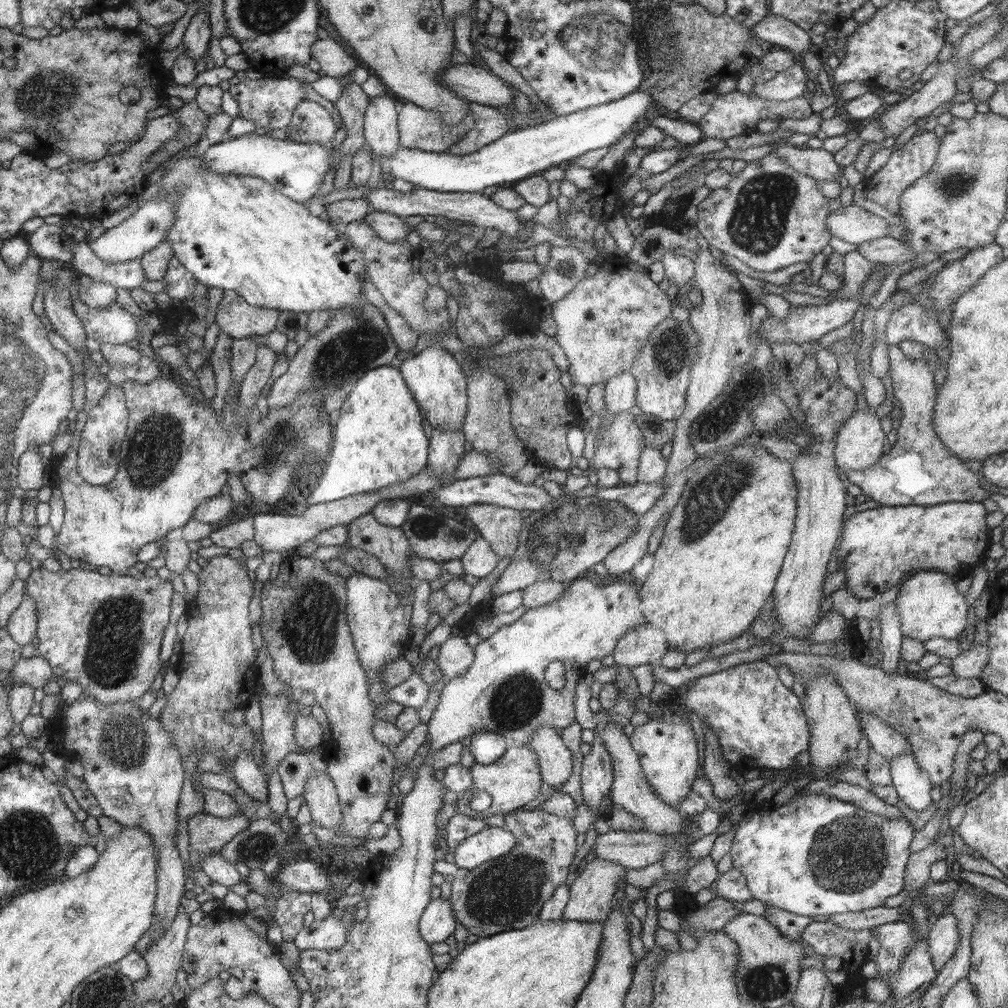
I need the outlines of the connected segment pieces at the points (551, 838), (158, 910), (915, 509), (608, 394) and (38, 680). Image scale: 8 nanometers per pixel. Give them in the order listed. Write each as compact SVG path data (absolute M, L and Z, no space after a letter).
M518 809L501 817L503 830L510 831L518 839L515 849L498 860L483 864L470 871L455 876L450 902L456 916L455 920L470 934L490 937L508 930L523 930L540 921L543 906L559 886L566 882L568 866L576 854L576 830L572 820L560 815L539 812L537 809L525 811Z
M81 694L72 704L67 704L62 701L62 710L64 710L65 716L64 718L61 716L61 711L56 714L56 717L53 720L49 720L45 723L44 730L48 730L48 732L52 733L54 736L57 736L56 746L53 748L53 752L59 754L66 758L66 760L78 760L80 764L82 764L84 769L84 777L83 782L86 782L88 788L92 794L94 794L94 798L98 802L98 806L102 808L102 815L112 820L120 823L122 827L130 828L130 827L140 827L142 831L146 831L148 835L152 835L152 841L154 841L154 847L156 847L156 851L158 851L158 855L160 855L160 870L158 873L158 896L155 900L155 913L159 919L159 933L153 938L152 941L148 944L149 946L152 943L155 943L157 940L160 940L162 936L166 936L168 932L168 928L172 926L172 922L174 922L175 918L179 915L178 913L178 904L180 904L180 899L186 890L186 882L187 877L184 875L184 861L180 858L179 850L177 846L174 844L174 831L176 831L176 820L178 816L176 815L176 808L178 808L178 800L180 800L180 790L182 790L182 786L184 786L184 771L185 768L182 768L182 760L180 760L180 751L176 748L175 742L173 742L173 738L171 734L164 730L161 726L161 722L158 718L154 719L150 717L146 711L142 711L140 709L138 702L117 702L116 704L102 704L101 702L96 702L93 698L86 696L85 694Z
M945 502L936 506L884 506L860 512L852 510L844 523L843 537L837 550L837 562L843 558L843 571L846 576L844 589L848 589L861 601L870 600L900 582L911 570L939 570L952 577L959 576L964 566L973 566L980 560L990 544L986 526L989 514L982 502Z
M626 371L618 377L612 377L602 387L605 390L605 410L609 416L629 411L635 405L638 387L636 387L636 378L630 371Z
M40 656L32 658L20 657L13 670L13 679L16 684L25 684L32 688L43 686L54 679L51 664Z

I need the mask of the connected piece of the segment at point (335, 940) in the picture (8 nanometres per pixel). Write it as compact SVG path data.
M328 916L322 920L314 920L311 926L302 929L294 939L300 951L323 950L332 951L346 944L348 926L338 916Z

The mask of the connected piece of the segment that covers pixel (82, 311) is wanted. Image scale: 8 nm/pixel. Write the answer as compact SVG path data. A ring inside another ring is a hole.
M73 299L72 309L82 321L86 337L94 339L100 345L126 345L127 342L136 340L140 334L136 318L122 310L117 302L108 304L108 309L94 309Z

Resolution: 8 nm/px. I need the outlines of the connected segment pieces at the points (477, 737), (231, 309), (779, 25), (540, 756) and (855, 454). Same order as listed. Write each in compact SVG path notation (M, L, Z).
M489 730L476 731L470 740L470 752L478 764L492 764L496 762L510 746L512 739Z
M224 290L224 298L218 304L216 325L232 339L248 339L264 336L276 329L280 312L251 306L233 290Z
M768 13L751 30L758 39L778 44L783 49L796 54L797 57L803 50L816 51L818 48L812 44L809 31L780 15Z
M544 725L533 730L526 745L536 755L544 783L557 789L569 780L572 774L572 752L564 745L555 726Z
M867 407L856 411L838 430L836 437L835 463L845 470L864 470L876 465L882 458L882 448L886 442L886 434L882 432L880 418Z

